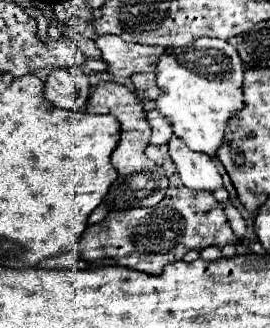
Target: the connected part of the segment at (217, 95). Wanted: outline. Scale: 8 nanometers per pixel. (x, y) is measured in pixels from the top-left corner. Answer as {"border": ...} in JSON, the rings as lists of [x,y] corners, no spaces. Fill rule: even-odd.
{"border":[[[201,37],[185,49],[165,53],[157,63],[157,85],[163,91],[155,101],[157,111],[163,113],[177,137],[181,137],[189,149],[215,157],[225,143],[225,127],[243,107],[243,65],[233,45],[221,39]]]}

